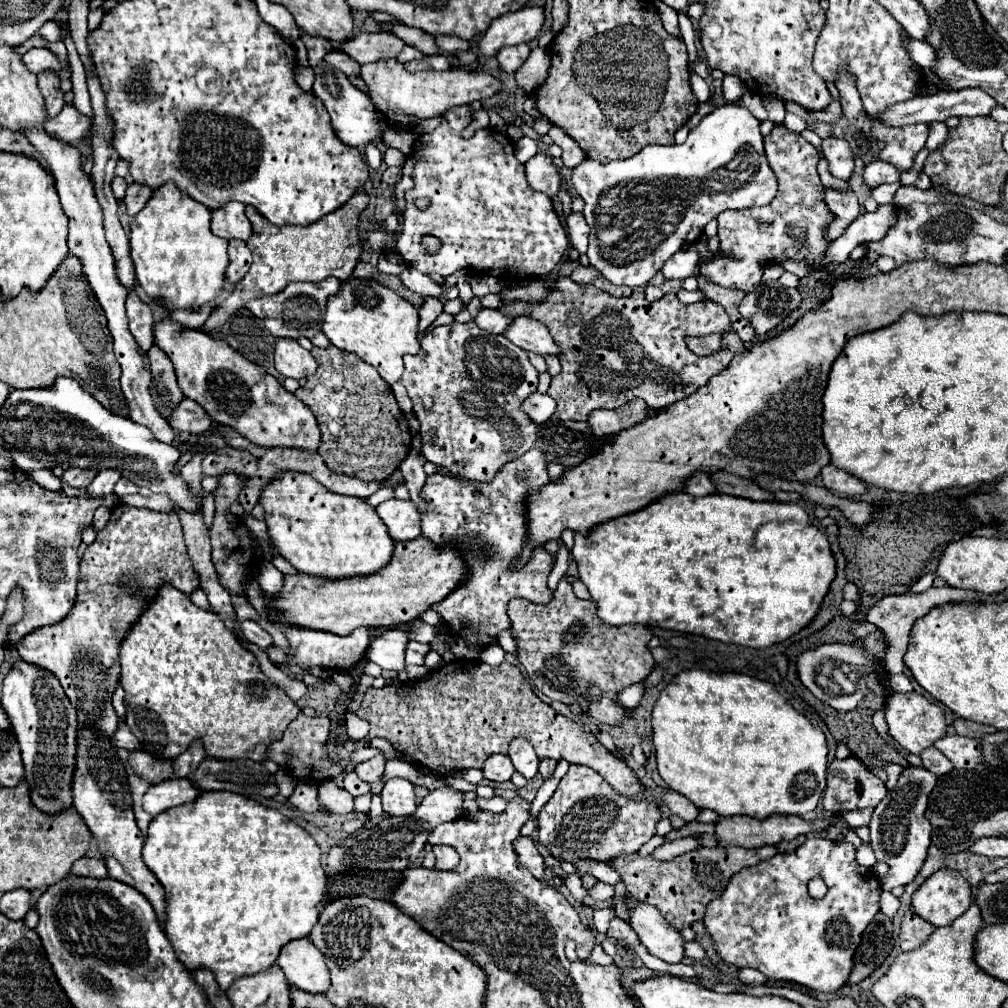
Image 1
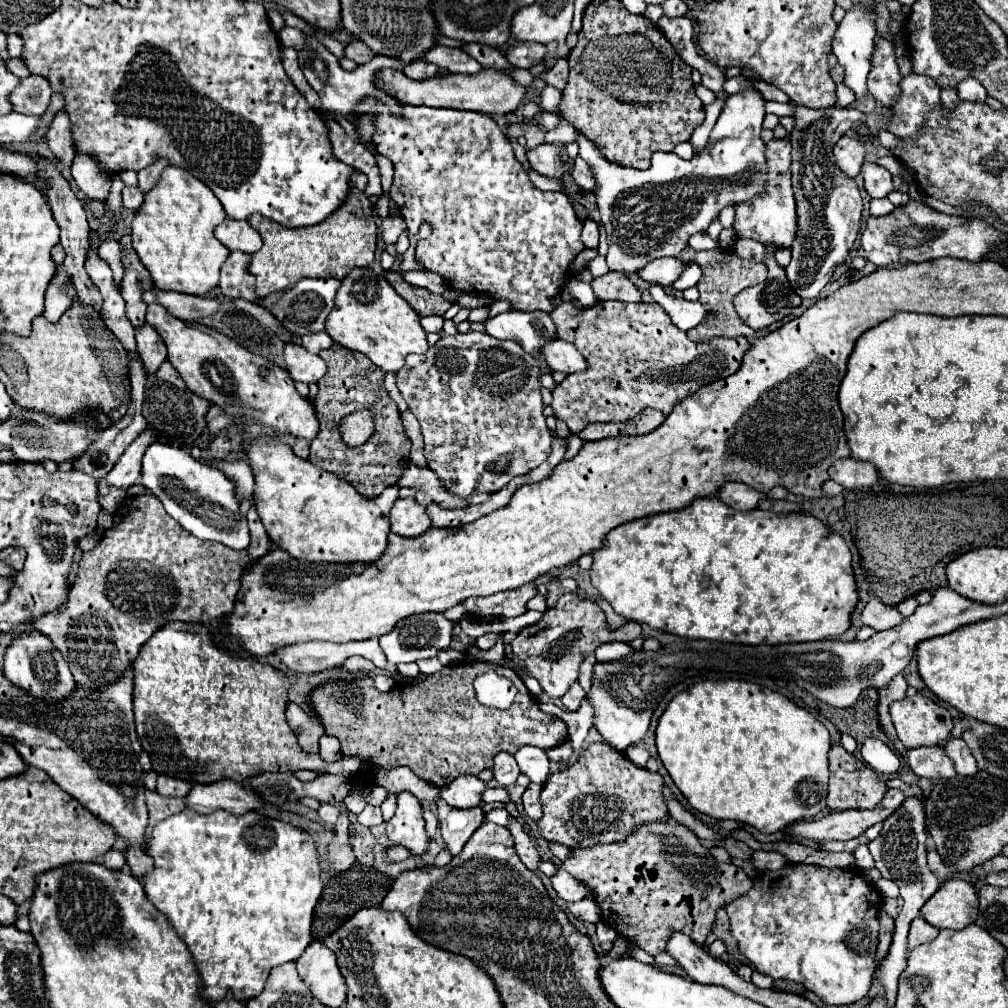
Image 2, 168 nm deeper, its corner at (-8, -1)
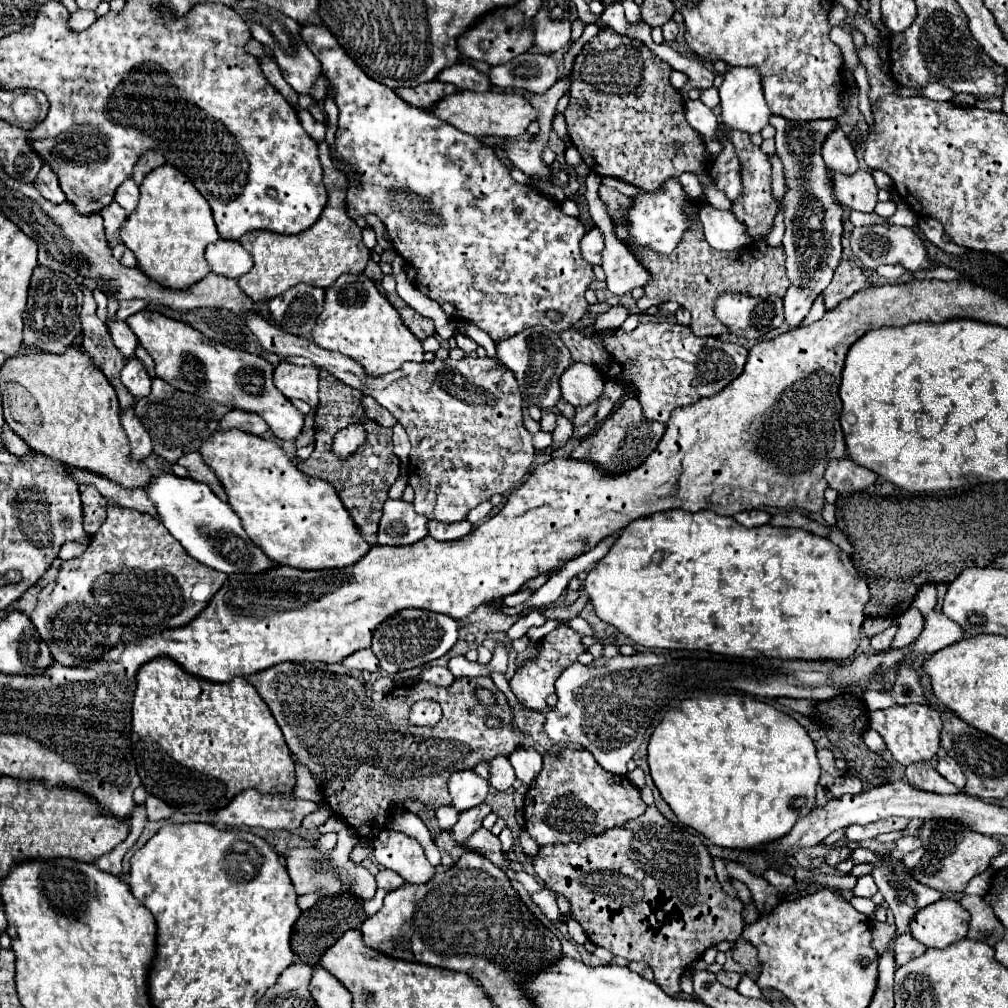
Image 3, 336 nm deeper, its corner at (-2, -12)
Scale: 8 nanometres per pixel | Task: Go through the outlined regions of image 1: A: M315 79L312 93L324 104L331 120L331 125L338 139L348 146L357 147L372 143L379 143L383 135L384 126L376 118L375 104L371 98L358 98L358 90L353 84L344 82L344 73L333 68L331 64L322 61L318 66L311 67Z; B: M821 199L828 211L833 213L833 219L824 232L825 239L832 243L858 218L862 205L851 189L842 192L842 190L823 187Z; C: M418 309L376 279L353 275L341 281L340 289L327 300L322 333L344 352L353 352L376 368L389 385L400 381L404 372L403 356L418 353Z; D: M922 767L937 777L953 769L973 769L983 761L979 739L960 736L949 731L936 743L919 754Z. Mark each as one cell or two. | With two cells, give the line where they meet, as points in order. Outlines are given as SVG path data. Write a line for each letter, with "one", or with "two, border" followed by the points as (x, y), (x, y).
A: one
B: one
C: one
D: two, border (932, 745), (950, 762), (953, 768)

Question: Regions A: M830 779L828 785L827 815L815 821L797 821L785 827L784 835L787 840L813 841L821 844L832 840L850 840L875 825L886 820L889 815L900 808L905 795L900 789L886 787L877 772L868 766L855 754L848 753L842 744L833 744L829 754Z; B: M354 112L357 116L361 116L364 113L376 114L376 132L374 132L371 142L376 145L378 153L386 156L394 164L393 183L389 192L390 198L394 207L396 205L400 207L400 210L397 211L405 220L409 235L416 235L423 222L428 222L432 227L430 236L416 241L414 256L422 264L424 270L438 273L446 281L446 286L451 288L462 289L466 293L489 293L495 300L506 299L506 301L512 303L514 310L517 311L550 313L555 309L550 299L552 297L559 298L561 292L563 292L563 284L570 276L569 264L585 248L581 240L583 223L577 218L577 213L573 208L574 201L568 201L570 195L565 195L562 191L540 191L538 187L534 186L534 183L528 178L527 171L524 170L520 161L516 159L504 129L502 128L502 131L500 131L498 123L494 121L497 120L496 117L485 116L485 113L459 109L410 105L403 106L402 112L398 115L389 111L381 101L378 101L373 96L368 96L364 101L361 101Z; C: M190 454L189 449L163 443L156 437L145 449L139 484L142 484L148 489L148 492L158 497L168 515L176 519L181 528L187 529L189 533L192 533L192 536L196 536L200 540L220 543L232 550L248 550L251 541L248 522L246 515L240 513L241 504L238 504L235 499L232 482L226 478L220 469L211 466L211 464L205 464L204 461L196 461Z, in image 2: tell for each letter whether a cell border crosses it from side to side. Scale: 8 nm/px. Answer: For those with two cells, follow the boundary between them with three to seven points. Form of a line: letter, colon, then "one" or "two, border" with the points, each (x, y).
A: two, border (888, 788), (883, 795), (883, 799), (873, 808), (828, 811)
B: one
C: one

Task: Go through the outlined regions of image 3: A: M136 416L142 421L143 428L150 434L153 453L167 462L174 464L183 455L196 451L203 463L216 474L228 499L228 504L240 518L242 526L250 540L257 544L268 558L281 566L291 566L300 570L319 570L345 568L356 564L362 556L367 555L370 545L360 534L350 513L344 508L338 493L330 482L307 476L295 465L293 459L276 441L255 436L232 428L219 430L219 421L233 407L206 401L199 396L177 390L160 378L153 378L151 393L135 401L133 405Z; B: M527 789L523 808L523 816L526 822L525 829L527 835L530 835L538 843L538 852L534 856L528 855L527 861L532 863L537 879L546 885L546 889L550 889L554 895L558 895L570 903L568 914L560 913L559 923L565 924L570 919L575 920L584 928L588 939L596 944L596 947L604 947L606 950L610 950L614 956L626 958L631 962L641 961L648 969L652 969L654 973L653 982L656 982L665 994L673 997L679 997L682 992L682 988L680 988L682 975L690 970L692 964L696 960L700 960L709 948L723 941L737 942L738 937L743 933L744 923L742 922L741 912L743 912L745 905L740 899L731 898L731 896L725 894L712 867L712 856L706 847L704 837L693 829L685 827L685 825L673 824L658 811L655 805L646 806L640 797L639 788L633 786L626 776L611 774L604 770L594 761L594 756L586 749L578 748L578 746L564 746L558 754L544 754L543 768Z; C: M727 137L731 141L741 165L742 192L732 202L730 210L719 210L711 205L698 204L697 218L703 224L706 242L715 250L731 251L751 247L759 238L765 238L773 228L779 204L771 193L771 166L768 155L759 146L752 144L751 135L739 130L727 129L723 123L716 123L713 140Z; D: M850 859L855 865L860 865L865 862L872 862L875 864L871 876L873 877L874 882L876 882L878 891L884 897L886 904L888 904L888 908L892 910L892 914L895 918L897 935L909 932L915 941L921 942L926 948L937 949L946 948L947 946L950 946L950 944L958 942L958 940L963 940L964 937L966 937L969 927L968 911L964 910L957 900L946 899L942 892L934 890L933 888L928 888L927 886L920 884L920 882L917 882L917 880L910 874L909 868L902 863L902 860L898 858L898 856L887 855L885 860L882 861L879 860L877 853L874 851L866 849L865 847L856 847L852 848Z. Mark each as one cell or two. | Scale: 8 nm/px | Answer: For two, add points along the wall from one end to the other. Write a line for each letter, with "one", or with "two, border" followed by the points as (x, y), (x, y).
A: two, border (218, 429), (206, 439), (196, 450)
B: two, border (647, 806), (636, 818), (600, 834), (579, 841), (538, 847)
C: two, border (731, 208), (735, 217), (757, 239)
D: two, border (943, 897), (922, 907), (909, 921), (908, 931)

